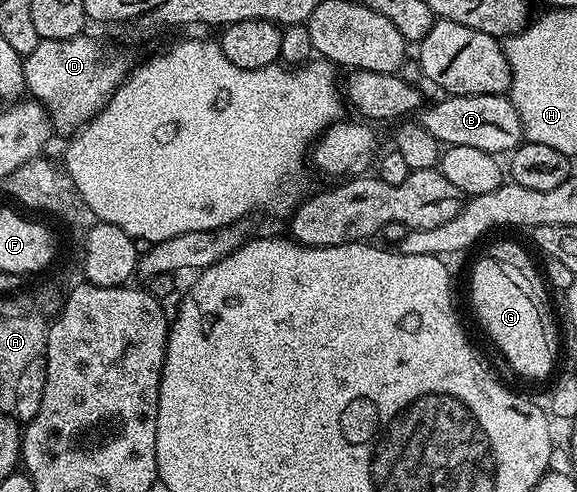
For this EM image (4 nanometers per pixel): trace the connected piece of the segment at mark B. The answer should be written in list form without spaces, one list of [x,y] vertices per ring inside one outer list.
[[[455,94],[442,99],[434,106],[426,105],[419,114],[419,125],[431,132],[437,142],[445,146],[479,148],[498,156],[508,155],[521,145],[523,131],[512,98],[505,94]]]

